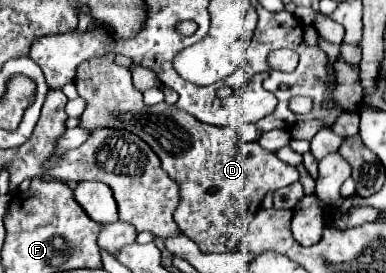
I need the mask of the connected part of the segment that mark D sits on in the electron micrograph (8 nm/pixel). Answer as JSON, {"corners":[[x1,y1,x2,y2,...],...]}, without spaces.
{"corners":[[114,53,82,61,76,67,74,85,86,101,80,127,88,133,110,127,124,129,144,139,160,157,162,167,180,185,182,201,174,213,180,225,204,253,234,251,246,235,252,215,268,191,286,187,300,179,294,165,280,161,258,143,242,143,232,127,212,127,200,123,176,105,160,103,160,109,146,109,142,93,132,85,130,69,114,63]]}

